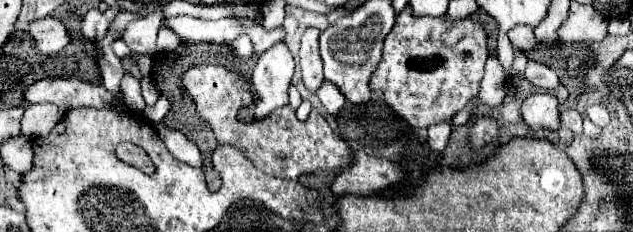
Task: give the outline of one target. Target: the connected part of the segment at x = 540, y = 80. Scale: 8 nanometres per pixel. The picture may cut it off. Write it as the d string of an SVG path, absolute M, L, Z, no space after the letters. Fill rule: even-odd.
M529 61L527 63L527 69L525 69L525 77L535 85L535 87L543 87L543 89L557 89L557 83L559 83L559 77L555 75L553 69L549 69L547 65L543 63L537 63L537 61Z

